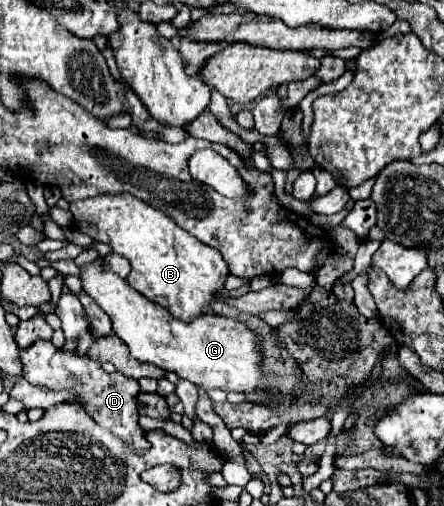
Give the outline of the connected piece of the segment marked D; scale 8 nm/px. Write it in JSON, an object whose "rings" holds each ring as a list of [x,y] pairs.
{"rings":[[[37,340],[31,348],[21,352],[23,362],[23,378],[31,384],[39,384],[51,392],[69,392],[75,400],[87,410],[87,414],[111,434],[117,434],[123,442],[135,448],[139,456],[149,452],[151,444],[147,440],[147,430],[139,424],[139,410],[137,410],[137,396],[139,396],[139,382],[133,378],[123,376],[121,372],[107,374],[97,362],[89,360],[87,356],[75,356],[73,352],[59,350],[47,340]]]}

